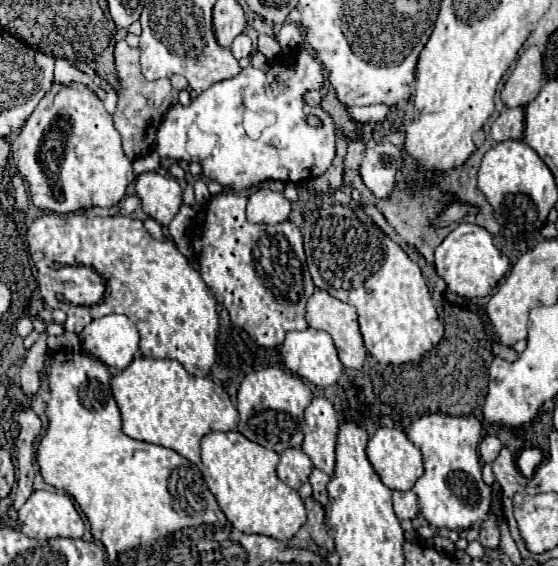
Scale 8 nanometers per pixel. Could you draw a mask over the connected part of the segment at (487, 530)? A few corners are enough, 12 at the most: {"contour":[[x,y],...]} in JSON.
{"contour":[[493,512],[477,528],[485,548],[499,546],[497,518]]}

